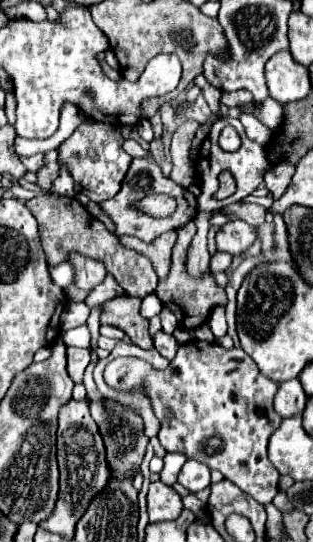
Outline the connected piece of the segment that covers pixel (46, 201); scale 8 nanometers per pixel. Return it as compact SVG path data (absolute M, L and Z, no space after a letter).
M46 193L27 201L26 205L39 223L41 245L43 245L49 265L59 265L59 263L67 261L67 257L71 253L81 253L85 257L105 263L107 271L111 275L115 275L115 279L119 281L119 285L123 287L123 291L127 295L145 297L147 293L155 291L159 279L157 279L149 259L141 253L135 253L133 249L127 249L125 245L121 245L119 237L115 233L111 233L99 219L93 219L89 215L89 211L77 199L73 199L73 197L67 199L67 197L57 197L57 195Z

